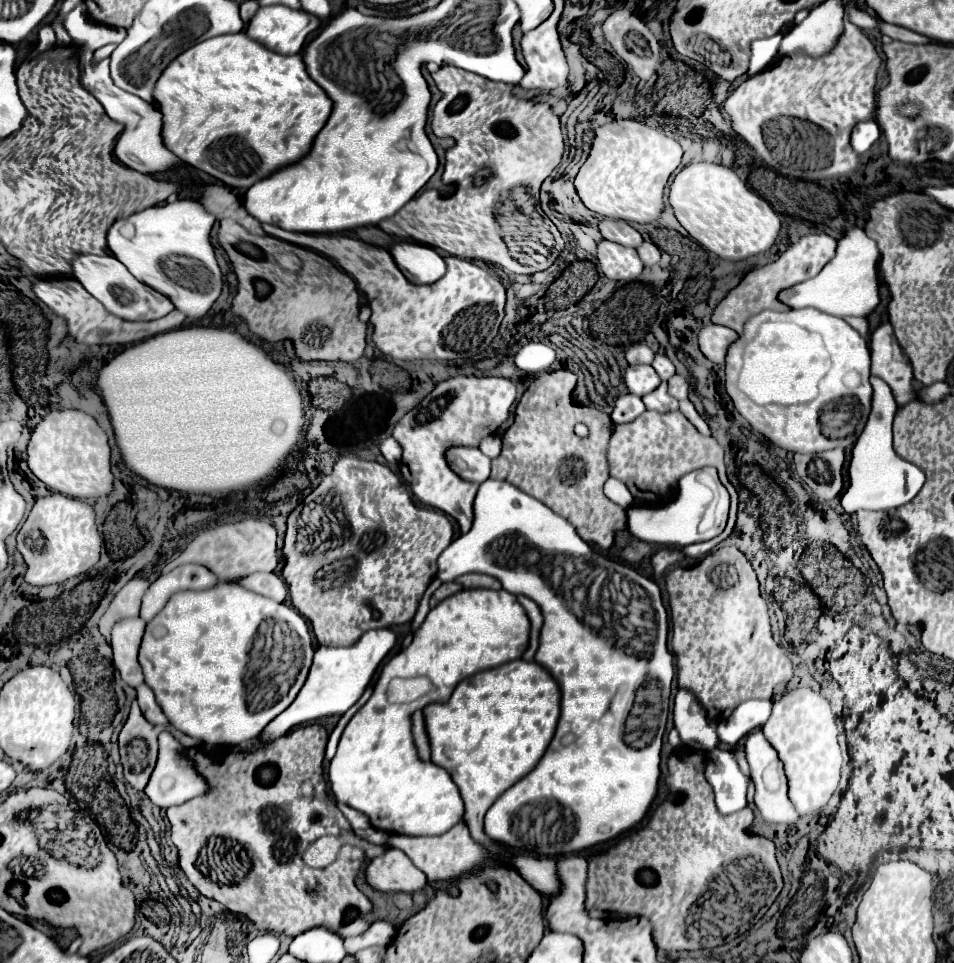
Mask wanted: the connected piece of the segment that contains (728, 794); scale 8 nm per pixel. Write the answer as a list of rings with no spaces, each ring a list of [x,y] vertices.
[[[716,746],[714,756],[722,756],[722,760],[712,758],[712,762],[706,762],[706,778],[712,786],[715,794],[717,808],[722,814],[742,810],[746,802],[746,778],[738,768],[738,760],[734,750]]]

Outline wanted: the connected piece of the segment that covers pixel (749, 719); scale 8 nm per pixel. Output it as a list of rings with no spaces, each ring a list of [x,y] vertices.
[[[752,700],[752,704],[742,702],[727,721],[717,725],[720,741],[734,746],[750,730],[764,726],[766,718],[758,718],[758,716],[760,714],[766,716],[766,712],[772,712],[772,700]]]

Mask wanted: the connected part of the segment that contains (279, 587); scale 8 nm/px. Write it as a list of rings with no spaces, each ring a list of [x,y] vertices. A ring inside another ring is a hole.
[[[252,572],[252,574],[236,580],[236,584],[252,590],[256,594],[262,594],[266,598],[272,598],[276,602],[284,602],[284,598],[288,594],[284,580],[274,572]]]

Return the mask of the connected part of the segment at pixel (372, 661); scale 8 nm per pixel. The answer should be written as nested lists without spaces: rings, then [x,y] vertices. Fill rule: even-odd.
[[[368,630],[356,644],[348,648],[318,646],[314,652],[314,662],[312,662],[308,680],[300,690],[300,694],[296,696],[296,700],[292,702],[292,708],[288,708],[288,712],[282,712],[276,720],[272,720],[272,724],[268,724],[268,728],[258,736],[258,742],[260,744],[274,742],[274,738],[288,734],[294,726],[300,726],[324,716],[334,716],[334,714],[342,716],[364,694],[378,664],[390,652],[394,642],[396,642],[396,636],[392,630]]]

